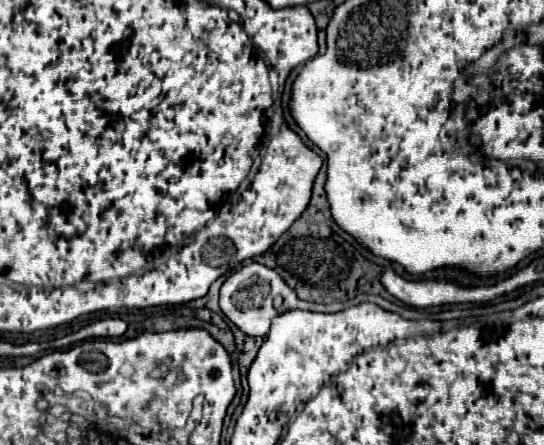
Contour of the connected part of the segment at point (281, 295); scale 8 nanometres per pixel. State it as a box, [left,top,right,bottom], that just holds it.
[220,262,348,336]

